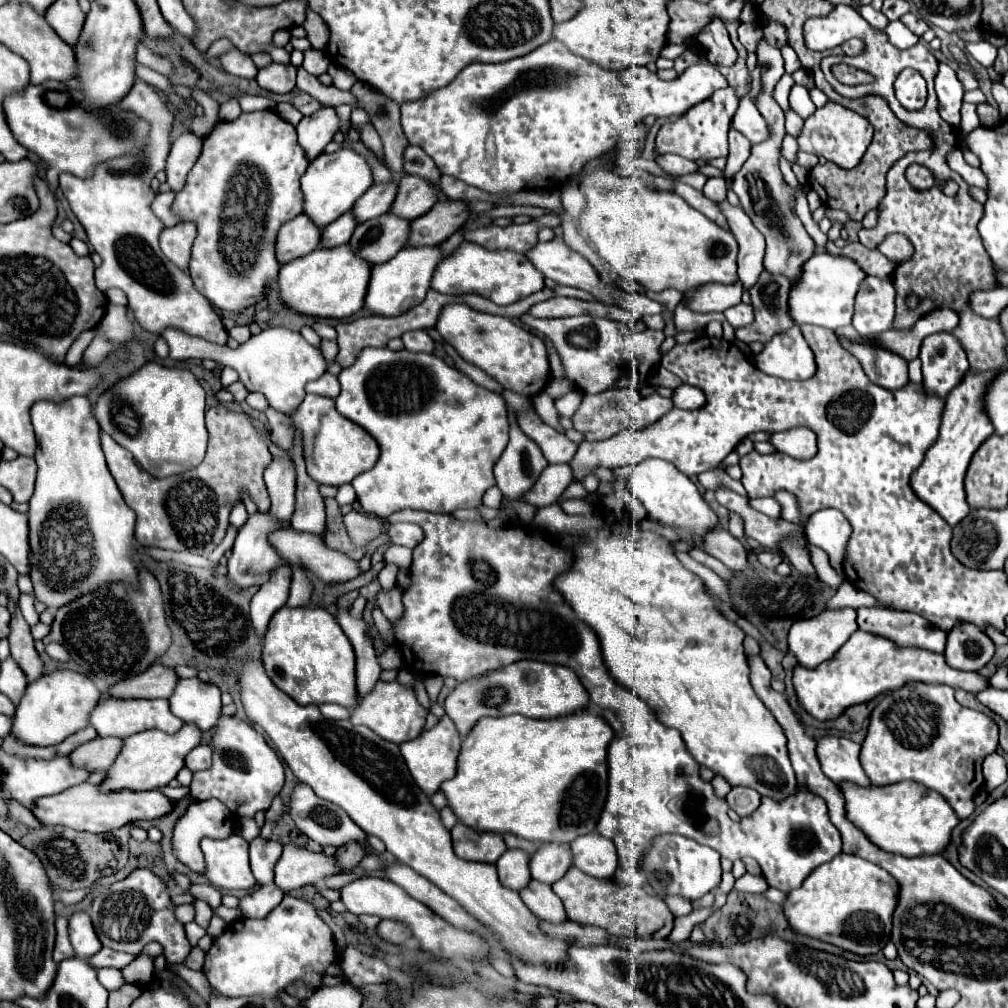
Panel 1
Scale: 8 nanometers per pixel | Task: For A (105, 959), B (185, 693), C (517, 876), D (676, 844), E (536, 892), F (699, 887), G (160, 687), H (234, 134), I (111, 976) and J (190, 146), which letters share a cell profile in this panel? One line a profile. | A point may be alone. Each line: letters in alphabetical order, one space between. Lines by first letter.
A
B
C
D F
E
G
H
I
J

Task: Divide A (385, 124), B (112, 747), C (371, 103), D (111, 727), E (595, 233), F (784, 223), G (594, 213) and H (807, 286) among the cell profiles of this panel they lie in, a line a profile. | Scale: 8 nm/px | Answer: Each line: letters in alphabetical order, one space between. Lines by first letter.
A C
B
D
E G
F
H

